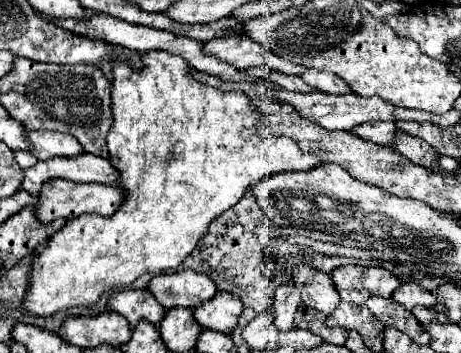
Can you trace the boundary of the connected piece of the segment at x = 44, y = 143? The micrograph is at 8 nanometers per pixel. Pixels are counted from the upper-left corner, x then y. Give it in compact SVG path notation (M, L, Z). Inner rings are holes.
M25 131L29 141L29 153L37 159L49 157L77 157L83 149L79 149L79 141L75 137L67 137L55 131Z

